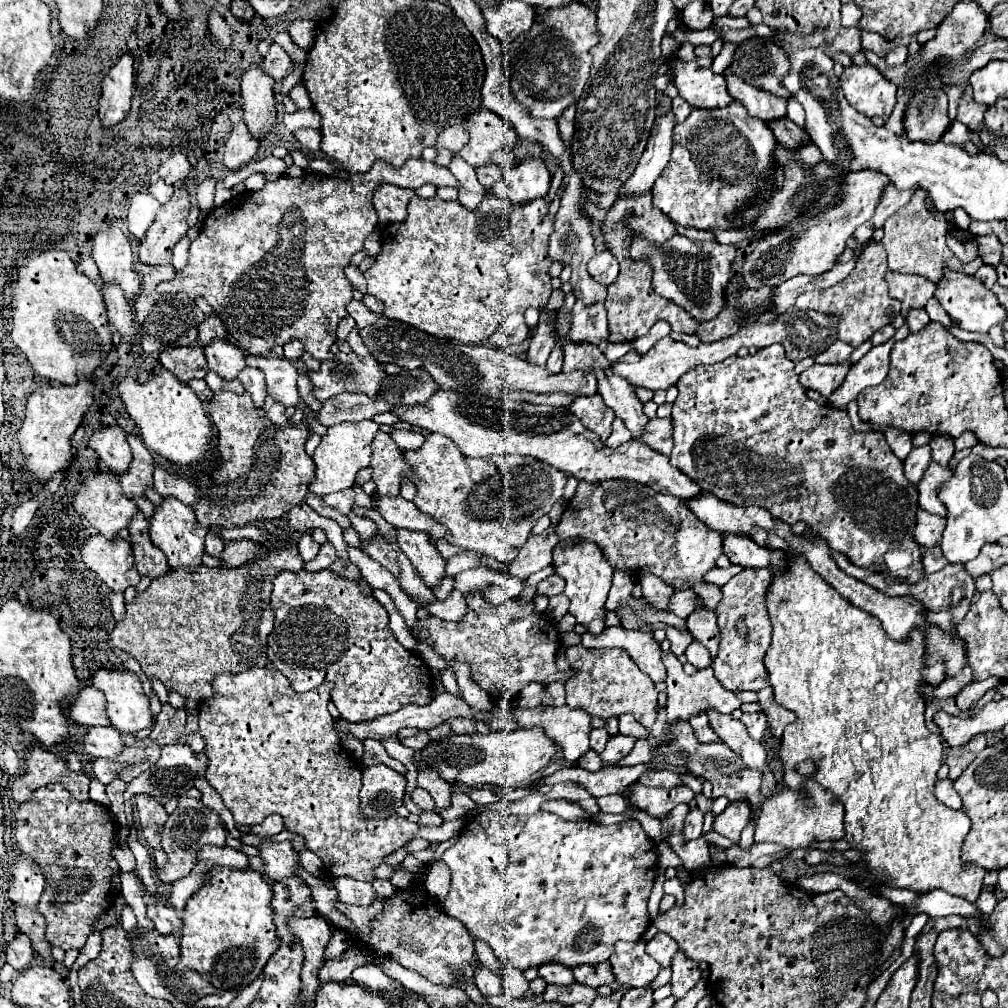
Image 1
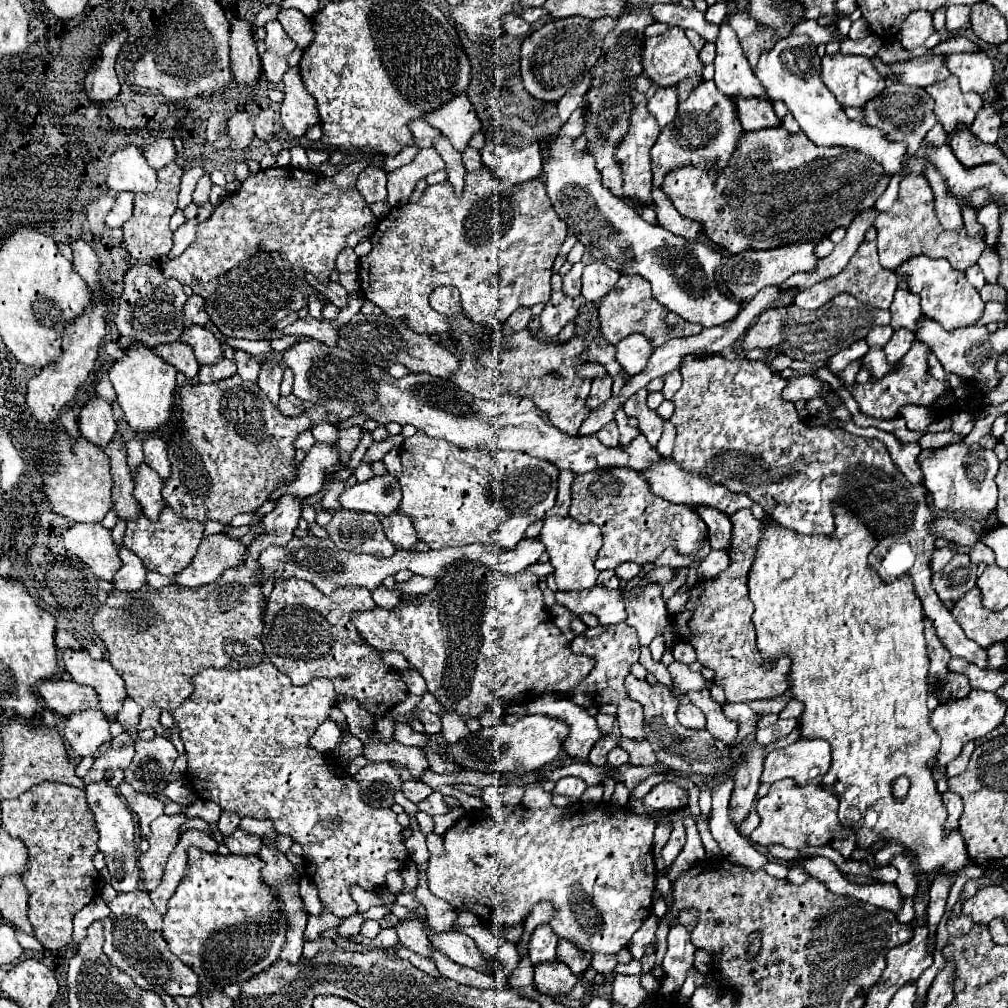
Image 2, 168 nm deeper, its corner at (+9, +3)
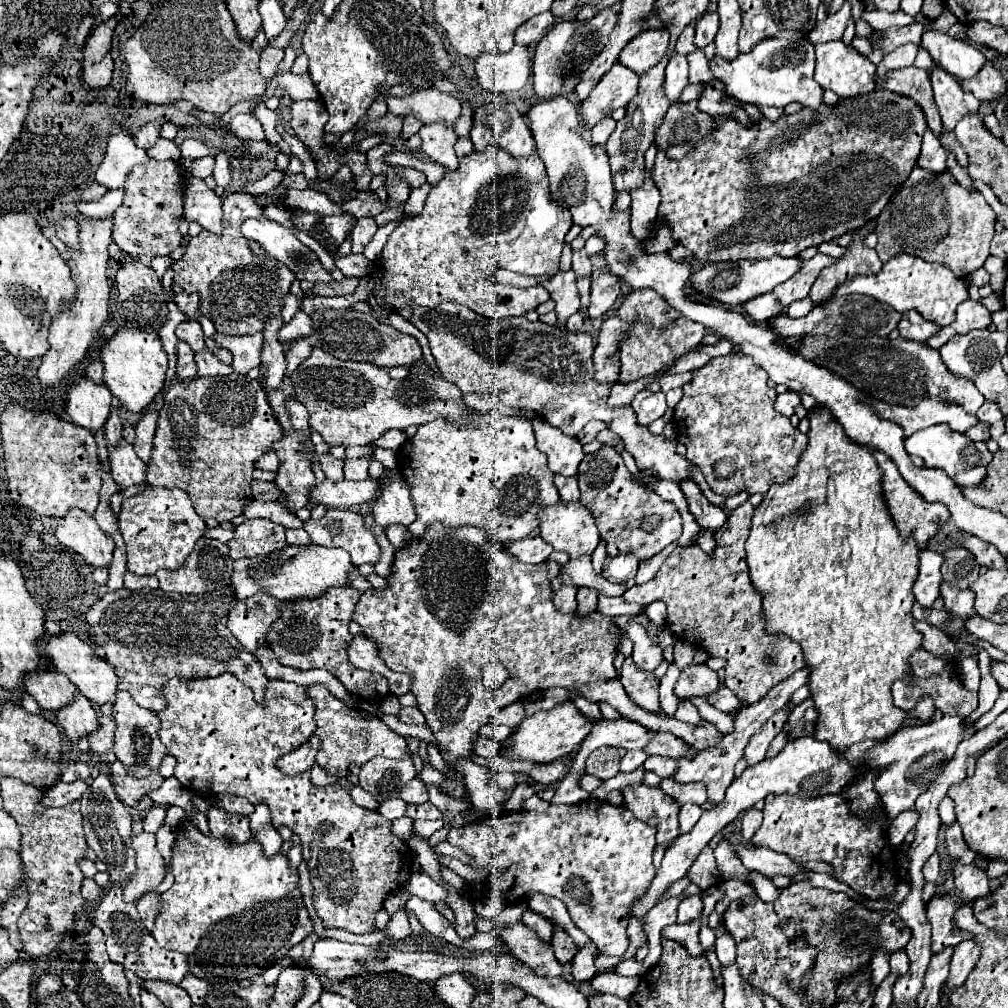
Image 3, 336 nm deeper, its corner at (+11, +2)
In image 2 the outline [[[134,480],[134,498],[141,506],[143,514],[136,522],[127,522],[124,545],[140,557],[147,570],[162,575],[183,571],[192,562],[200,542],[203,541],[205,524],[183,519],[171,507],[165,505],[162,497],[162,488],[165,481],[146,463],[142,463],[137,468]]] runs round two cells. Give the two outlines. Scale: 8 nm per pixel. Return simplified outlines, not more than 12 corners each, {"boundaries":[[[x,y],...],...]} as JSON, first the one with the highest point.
{"boundaries":[[[146,463],[137,468],[134,498],[144,517],[159,521],[165,481]],[[165,505],[159,521],[127,522],[124,545],[147,570],[192,562],[205,524]]]}

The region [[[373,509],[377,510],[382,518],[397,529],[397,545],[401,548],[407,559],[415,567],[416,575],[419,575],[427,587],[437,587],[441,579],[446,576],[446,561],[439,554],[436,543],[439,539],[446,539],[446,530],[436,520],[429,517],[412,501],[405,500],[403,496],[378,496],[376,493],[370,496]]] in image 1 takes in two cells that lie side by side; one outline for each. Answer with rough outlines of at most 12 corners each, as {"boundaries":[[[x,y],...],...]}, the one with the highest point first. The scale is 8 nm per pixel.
{"boundaries":[[[370,496],[373,509],[394,526],[428,532],[446,530],[403,496]],[[399,528],[397,545],[427,587],[446,576],[428,532]]]}

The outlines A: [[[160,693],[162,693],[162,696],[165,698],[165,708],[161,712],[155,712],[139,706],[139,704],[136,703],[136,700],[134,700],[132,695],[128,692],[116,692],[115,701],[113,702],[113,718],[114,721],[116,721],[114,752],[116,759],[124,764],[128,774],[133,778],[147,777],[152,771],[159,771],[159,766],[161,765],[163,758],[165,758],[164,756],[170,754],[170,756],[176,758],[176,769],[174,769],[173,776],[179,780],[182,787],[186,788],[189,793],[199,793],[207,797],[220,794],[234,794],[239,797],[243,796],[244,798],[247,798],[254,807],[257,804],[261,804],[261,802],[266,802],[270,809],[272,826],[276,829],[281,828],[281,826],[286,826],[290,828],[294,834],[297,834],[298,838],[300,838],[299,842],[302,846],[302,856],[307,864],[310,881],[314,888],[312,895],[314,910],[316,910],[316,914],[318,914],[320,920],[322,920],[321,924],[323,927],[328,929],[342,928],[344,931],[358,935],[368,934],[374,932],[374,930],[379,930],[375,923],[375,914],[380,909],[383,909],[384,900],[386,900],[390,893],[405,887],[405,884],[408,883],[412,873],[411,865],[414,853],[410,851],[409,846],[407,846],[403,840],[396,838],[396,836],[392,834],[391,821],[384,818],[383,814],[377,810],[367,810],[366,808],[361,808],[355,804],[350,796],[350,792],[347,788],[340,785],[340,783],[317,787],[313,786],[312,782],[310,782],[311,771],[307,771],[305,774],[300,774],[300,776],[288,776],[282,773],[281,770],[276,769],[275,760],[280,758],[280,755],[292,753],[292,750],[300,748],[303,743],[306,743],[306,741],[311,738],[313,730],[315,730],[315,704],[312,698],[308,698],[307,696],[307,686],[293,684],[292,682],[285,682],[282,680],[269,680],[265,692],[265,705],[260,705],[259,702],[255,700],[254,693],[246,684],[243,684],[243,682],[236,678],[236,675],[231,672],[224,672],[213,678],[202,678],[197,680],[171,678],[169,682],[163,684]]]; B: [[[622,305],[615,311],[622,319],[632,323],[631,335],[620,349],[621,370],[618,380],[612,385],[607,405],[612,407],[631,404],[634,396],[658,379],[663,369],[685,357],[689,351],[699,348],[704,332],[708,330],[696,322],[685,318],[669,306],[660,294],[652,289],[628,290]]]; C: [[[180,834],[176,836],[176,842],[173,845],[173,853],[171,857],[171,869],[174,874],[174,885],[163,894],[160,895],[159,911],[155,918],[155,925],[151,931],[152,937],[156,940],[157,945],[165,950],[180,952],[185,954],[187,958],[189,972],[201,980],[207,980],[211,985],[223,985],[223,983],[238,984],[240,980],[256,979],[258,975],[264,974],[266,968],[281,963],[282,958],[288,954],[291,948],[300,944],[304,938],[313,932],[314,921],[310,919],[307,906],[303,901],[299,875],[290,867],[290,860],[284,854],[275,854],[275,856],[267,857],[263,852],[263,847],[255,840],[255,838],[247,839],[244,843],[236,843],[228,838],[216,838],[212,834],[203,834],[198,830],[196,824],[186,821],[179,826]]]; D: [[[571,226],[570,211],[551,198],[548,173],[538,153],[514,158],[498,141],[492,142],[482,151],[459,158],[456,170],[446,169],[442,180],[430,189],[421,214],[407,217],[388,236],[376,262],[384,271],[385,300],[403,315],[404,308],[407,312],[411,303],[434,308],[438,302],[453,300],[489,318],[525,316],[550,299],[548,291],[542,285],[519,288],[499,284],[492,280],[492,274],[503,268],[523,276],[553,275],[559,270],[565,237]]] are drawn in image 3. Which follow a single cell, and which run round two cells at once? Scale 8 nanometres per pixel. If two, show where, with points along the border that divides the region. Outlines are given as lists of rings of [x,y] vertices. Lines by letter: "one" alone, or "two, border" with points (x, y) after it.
A: two, border (155, 712), (159, 719), (157, 736), (167, 754)
B: two, border (659, 373), (654, 372), (649, 376), (642, 376), (638, 380), (626, 384), (617, 381)
C: one
D: one

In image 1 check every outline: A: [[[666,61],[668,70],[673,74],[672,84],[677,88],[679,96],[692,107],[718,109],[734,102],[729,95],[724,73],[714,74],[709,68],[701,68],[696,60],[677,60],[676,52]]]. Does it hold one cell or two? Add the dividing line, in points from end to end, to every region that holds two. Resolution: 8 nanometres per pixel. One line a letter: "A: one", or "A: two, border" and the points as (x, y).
A: one

